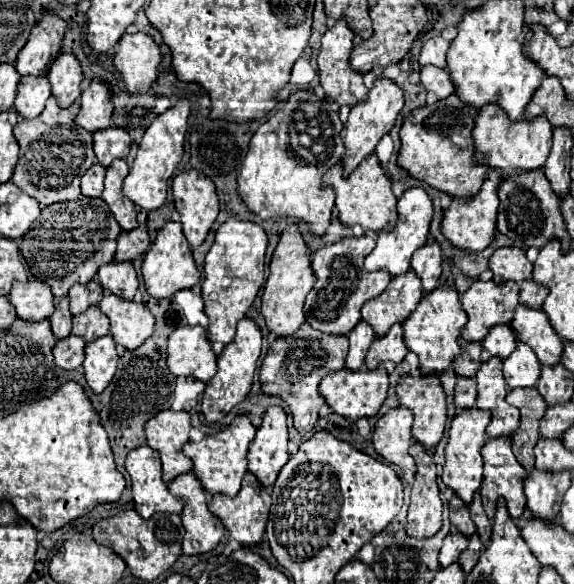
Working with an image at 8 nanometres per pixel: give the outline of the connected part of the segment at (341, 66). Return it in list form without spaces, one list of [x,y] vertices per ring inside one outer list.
[[[343,17],[331,29],[327,29],[327,33],[323,35],[321,51],[319,51],[319,57],[317,57],[319,77],[321,77],[321,85],[325,89],[325,95],[333,97],[339,105],[355,105],[357,101],[363,101],[369,93],[369,89],[363,81],[363,73],[353,71],[351,65],[349,65],[349,55],[351,55],[351,49],[353,49],[353,37],[355,37],[355,33],[349,29],[347,17]]]

